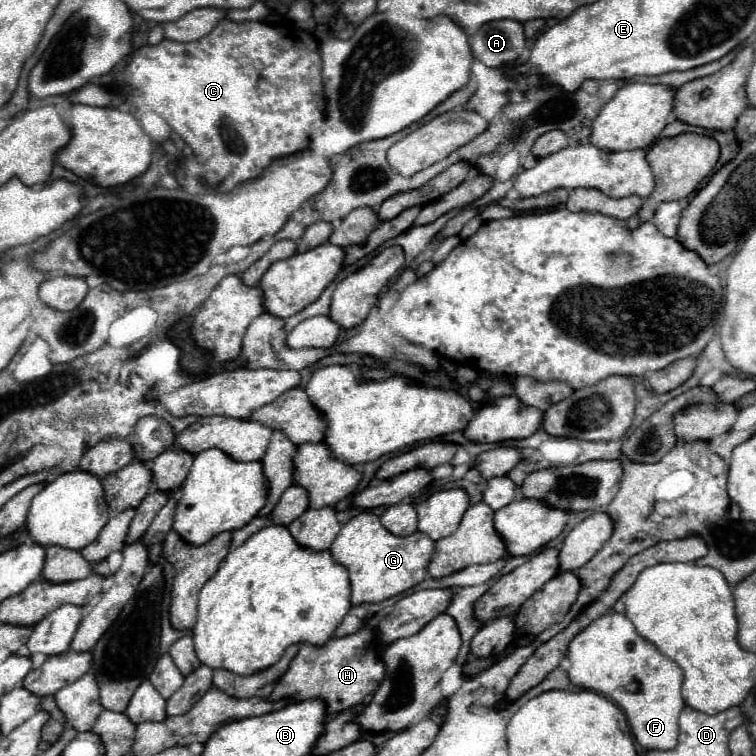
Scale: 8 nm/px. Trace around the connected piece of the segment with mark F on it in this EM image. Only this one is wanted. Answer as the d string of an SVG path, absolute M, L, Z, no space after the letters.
M609 611L609 613L601 615L599 619L595 619L581 633L577 633L573 637L573 641L569 643L567 659L571 663L571 667L567 671L569 681L575 687L605 695L617 707L621 707L621 711L629 717L627 720L631 733L641 747L645 747L645 749L673 749L677 745L677 737L679 737L677 719L679 719L681 709L685 707L685 701L681 695L683 671L675 661L667 659L649 641L639 637L633 623L623 613Z

